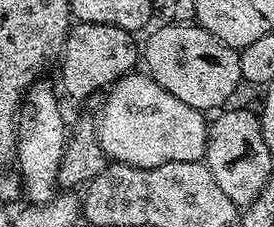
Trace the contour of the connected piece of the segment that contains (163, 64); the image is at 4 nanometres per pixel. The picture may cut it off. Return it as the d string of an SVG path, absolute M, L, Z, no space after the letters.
M164 23L157 31L147 32L148 40L142 43L142 63L145 63L147 74L157 82L167 93L172 93L178 100L203 113L210 112L211 107L220 109L239 87L242 87L240 77L240 53L237 48L218 41L205 27L187 23Z

